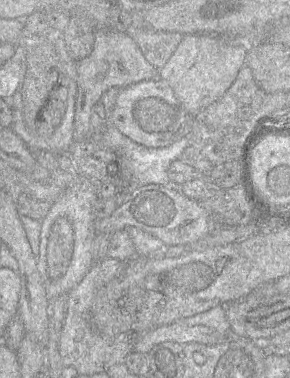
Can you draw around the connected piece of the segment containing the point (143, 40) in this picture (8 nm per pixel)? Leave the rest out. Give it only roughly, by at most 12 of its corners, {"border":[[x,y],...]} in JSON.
{"border":[[133,32],[131,38],[148,63],[161,69],[183,34]]}

